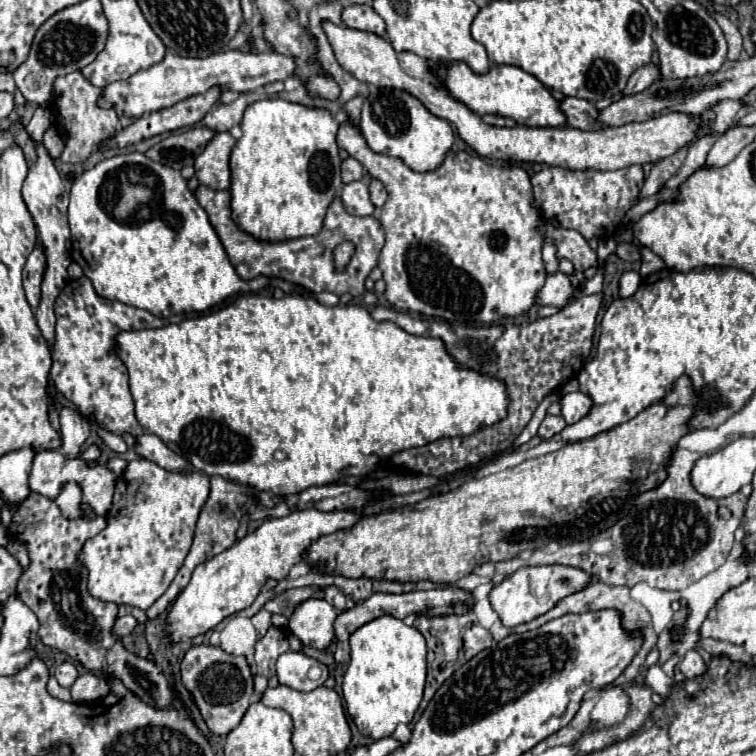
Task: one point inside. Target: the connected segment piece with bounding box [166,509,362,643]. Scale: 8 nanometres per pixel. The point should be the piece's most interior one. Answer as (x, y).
(229, 582)

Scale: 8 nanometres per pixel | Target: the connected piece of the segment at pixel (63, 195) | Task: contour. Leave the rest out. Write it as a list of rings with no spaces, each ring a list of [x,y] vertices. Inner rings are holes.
[[[38,105],[36,111],[34,111],[34,117],[26,125],[28,135],[34,139],[38,159],[28,169],[28,177],[24,181],[22,195],[24,195],[24,201],[26,201],[26,205],[28,205],[28,209],[34,217],[34,223],[36,223],[36,229],[38,229],[38,239],[44,245],[46,259],[48,259],[48,267],[46,267],[44,281],[42,281],[42,299],[40,299],[40,305],[36,309],[36,321],[38,321],[38,327],[40,327],[42,337],[46,339],[48,347],[52,347],[52,343],[54,343],[54,321],[56,321],[54,319],[54,299],[58,297],[58,291],[62,291],[62,287],[66,285],[66,277],[68,277],[66,269],[70,265],[70,229],[68,229],[68,215],[66,215],[68,193],[66,193],[64,183],[62,183],[62,179],[60,179],[60,175],[54,167],[52,157],[48,155],[48,151],[42,145],[42,135],[50,127],[48,117],[50,117],[48,107]]]

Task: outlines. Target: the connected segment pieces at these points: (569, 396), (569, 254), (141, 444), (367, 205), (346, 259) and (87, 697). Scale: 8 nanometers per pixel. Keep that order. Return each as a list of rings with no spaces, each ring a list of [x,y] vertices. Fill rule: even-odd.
[[[582,391],[566,393],[558,403],[562,407],[562,417],[566,423],[576,423],[578,419],[582,419],[582,415],[586,415],[586,411],[590,411],[590,397]]]
[[[548,221],[542,223],[540,231],[544,235],[550,235],[558,247],[558,257],[566,257],[572,261],[576,271],[586,271],[588,267],[598,267],[598,255],[590,249],[588,241],[572,229],[564,227],[552,227]]]
[[[142,433],[136,437],[136,445],[134,451],[148,459],[158,463],[160,467],[168,469],[168,471],[182,471],[182,469],[190,469],[190,463],[186,463],[186,459],[182,459],[180,455],[174,455],[156,435],[152,433]]]
[[[362,181],[346,183],[340,197],[350,215],[372,215],[374,213],[374,205],[370,203],[368,187]]]
[[[350,241],[340,243],[334,249],[334,265],[336,265],[336,271],[344,271],[346,265],[350,263],[350,257],[352,255],[354,255],[354,243],[350,243]]]
[[[84,673],[76,679],[76,683],[70,687],[72,699],[76,703],[84,703],[84,701],[96,701],[102,699],[104,695],[110,693],[108,681],[102,675],[96,673]]]

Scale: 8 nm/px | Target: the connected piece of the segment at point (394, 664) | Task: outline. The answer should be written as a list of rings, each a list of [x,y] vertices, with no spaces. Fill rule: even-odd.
[[[392,615],[376,617],[350,635],[350,665],[344,675],[342,695],[348,713],[364,737],[390,737],[398,723],[410,723],[424,691],[427,645],[416,627]]]

